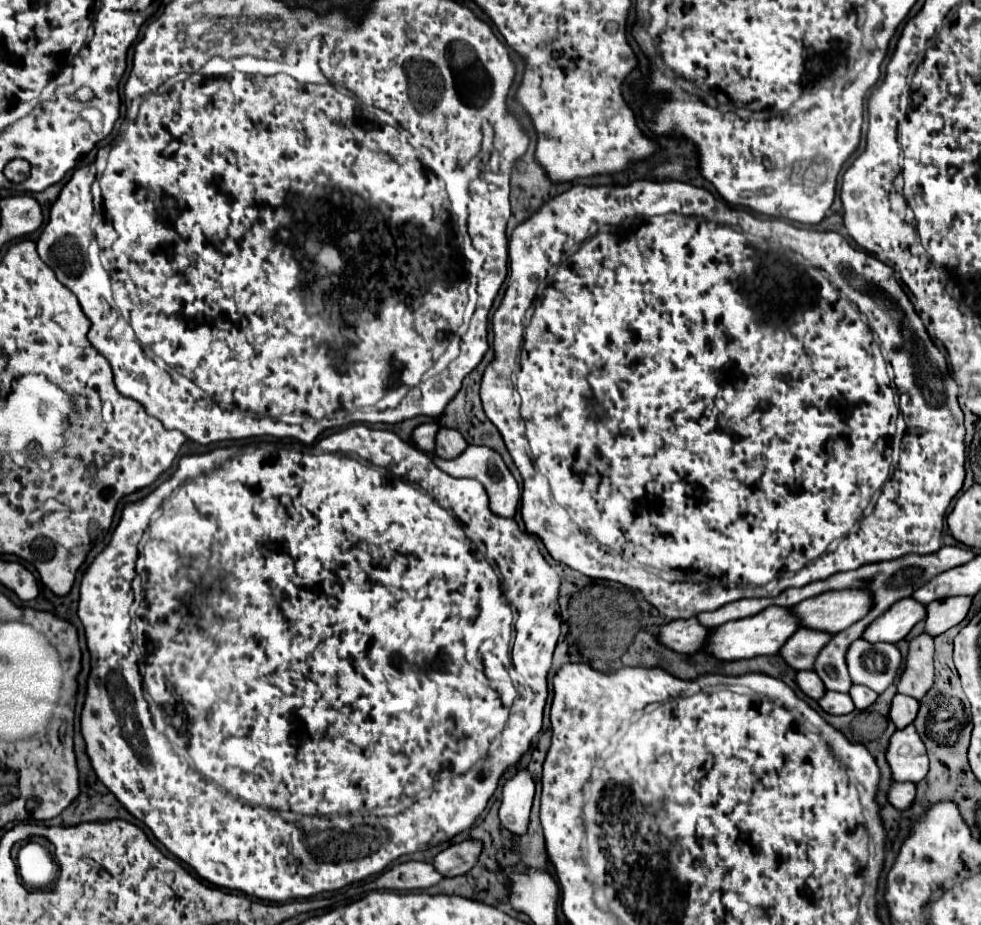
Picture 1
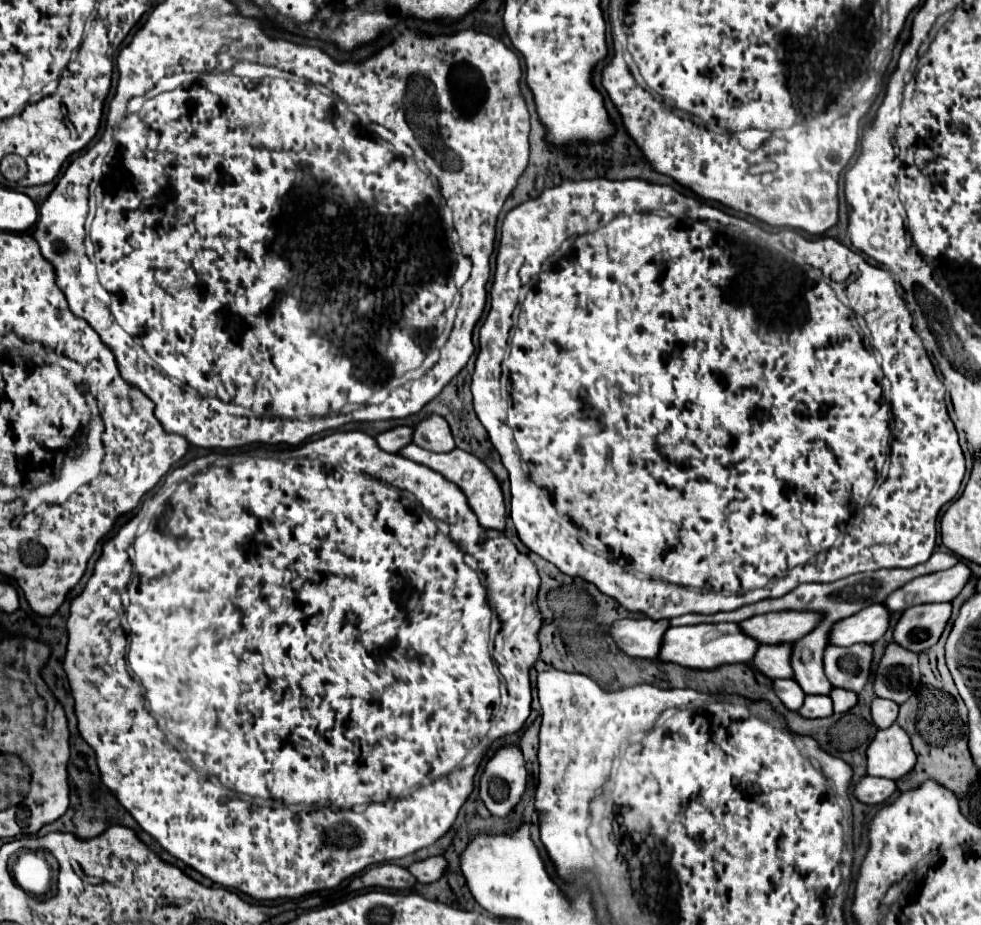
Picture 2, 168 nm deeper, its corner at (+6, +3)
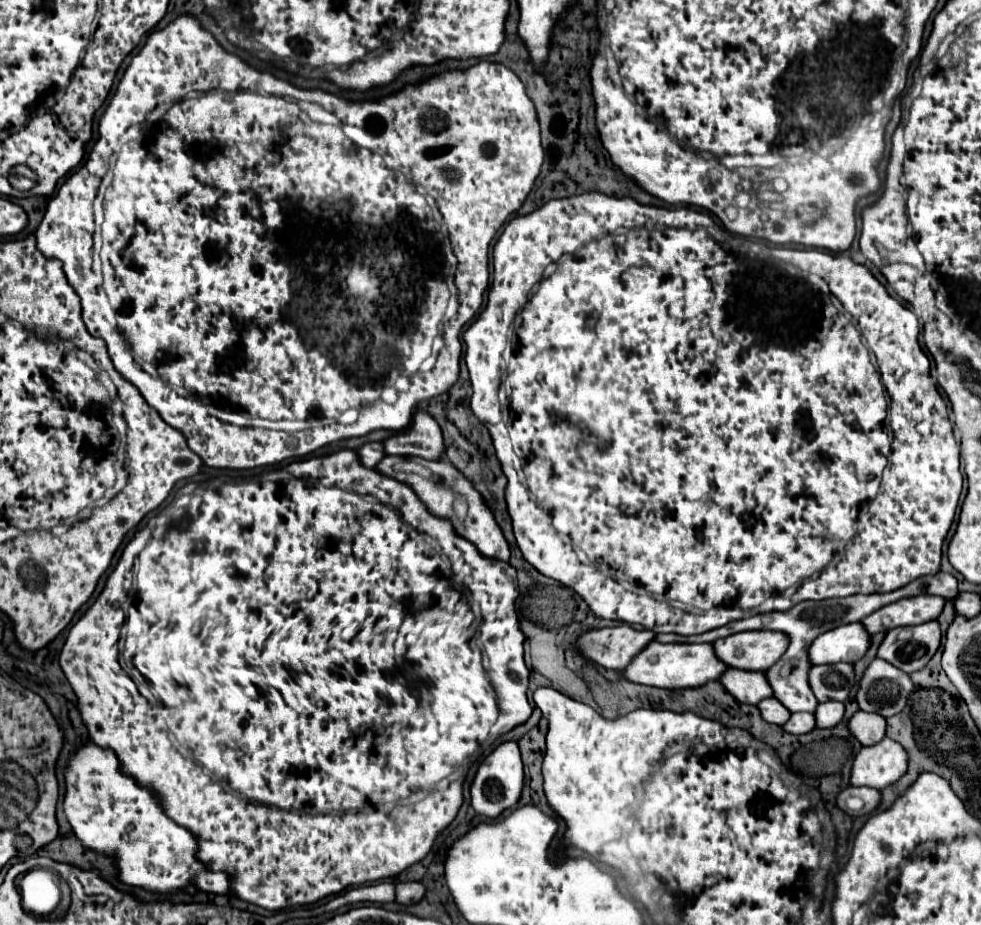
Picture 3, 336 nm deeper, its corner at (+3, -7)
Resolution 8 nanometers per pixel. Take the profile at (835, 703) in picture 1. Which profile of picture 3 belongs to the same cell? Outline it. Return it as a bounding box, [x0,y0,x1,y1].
[784,712,816,734]

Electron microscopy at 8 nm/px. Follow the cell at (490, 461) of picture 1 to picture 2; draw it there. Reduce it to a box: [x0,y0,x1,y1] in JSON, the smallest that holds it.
[399,444,505,532]

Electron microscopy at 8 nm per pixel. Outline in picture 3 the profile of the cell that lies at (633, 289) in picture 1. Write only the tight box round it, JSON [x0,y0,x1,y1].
[464,192,964,636]

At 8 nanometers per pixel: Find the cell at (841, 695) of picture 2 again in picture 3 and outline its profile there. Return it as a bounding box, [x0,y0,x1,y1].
[816,702,844,728]

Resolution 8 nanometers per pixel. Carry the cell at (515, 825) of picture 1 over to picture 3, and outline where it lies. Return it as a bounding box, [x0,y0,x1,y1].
[470,742,524,818]

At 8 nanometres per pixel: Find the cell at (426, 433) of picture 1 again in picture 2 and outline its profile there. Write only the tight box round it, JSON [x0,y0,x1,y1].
[375,426,413,452]

